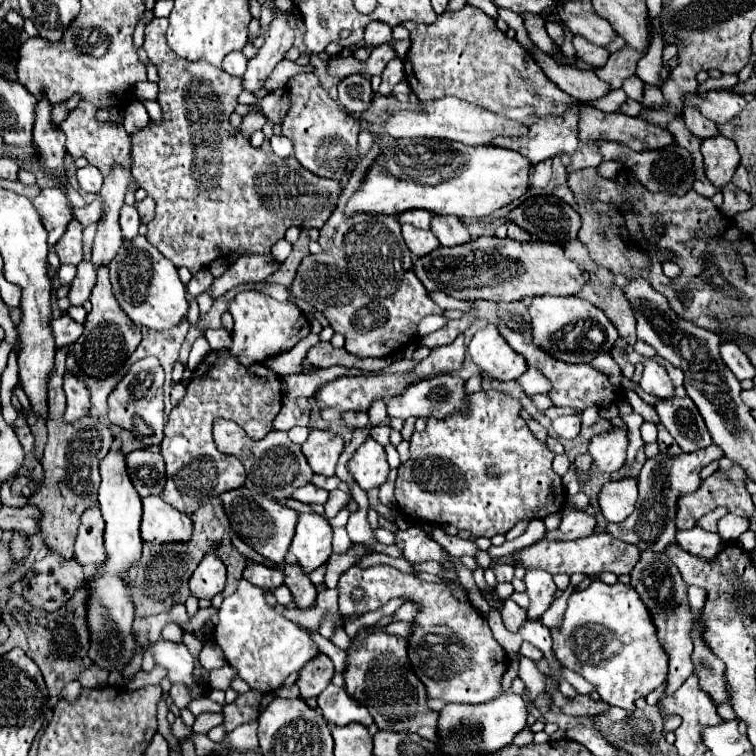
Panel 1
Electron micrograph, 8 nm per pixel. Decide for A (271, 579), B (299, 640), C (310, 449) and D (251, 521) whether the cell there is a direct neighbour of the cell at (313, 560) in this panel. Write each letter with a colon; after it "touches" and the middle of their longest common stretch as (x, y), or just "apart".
A: apart
B: apart
C: apart
D: touches (294, 532)

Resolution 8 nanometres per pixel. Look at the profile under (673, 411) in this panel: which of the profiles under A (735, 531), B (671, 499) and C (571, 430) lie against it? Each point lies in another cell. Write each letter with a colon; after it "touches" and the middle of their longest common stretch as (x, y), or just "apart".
A: apart
B: touches (698, 450)
C: apart

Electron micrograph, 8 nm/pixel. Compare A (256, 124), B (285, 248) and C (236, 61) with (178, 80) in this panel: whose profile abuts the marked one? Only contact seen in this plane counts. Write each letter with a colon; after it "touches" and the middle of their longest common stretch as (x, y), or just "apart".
A: touches (242, 131)
B: touches (274, 244)
C: touches (229, 73)

